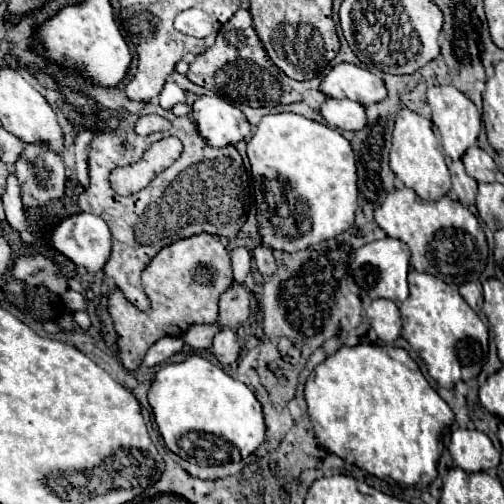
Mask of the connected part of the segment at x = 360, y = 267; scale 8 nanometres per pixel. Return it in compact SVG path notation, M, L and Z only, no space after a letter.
M383 238L377 242L369 242L361 246L351 262L351 274L359 288L359 298L387 298L393 302L403 302L409 296L407 290L407 274L409 274L409 248L401 240Z

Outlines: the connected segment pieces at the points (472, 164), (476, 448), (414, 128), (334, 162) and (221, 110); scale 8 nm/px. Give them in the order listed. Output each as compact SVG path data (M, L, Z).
M477 146L469 148L463 156L463 164L465 164L467 174L471 178L475 178L477 182L493 182L495 180L497 166L485 150L481 150Z
M455 430L449 452L465 472L485 472L499 466L499 452L489 436L479 430Z
M401 110L397 114L395 128L393 128L393 146L389 152L389 166L395 172L395 176L405 186L415 190L415 194L421 200L433 200L435 202L437 198L447 196L451 190L449 170L447 170L443 154L439 152L433 124L431 124L431 120L419 116L411 110Z
M269 114L247 142L263 244L297 252L353 226L359 191L355 154L335 128L301 114Z
M215 94L195 100L193 118L199 134L211 148L237 144L251 136L251 128L243 112Z

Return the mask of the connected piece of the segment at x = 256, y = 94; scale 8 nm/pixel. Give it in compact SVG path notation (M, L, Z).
M239 8L233 18L221 26L215 44L199 54L195 62L191 62L187 78L193 84L223 96L225 100L229 98L235 104L279 106L301 100L301 96L289 86L289 78L269 60L261 40L253 30L251 12L245 8Z

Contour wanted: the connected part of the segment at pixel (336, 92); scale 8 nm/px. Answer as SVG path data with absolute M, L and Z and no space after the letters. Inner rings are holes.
M339 64L321 82L321 90L329 98L349 98L369 106L387 98L385 82L365 66Z

